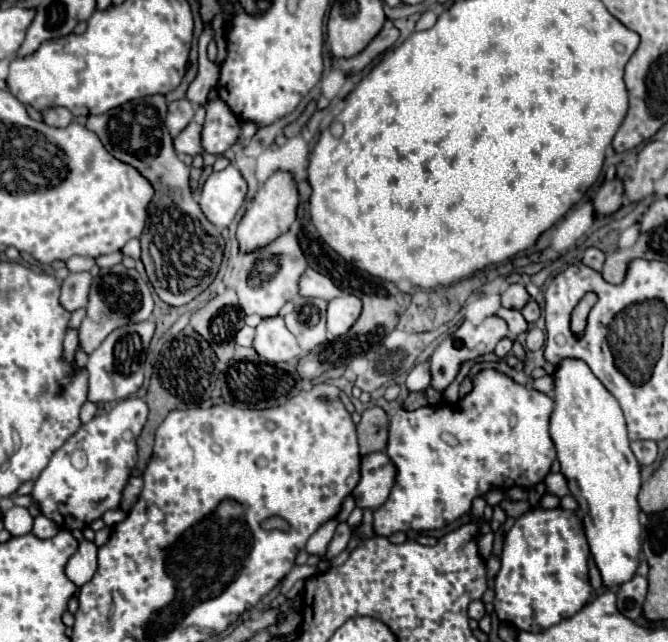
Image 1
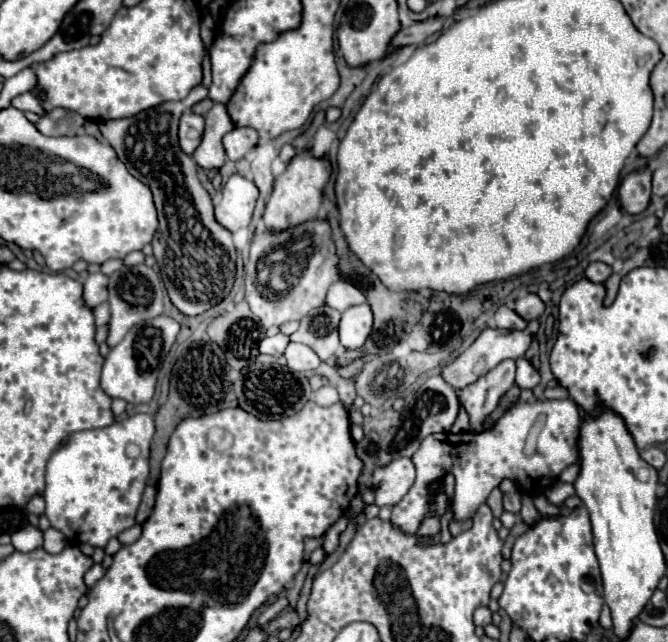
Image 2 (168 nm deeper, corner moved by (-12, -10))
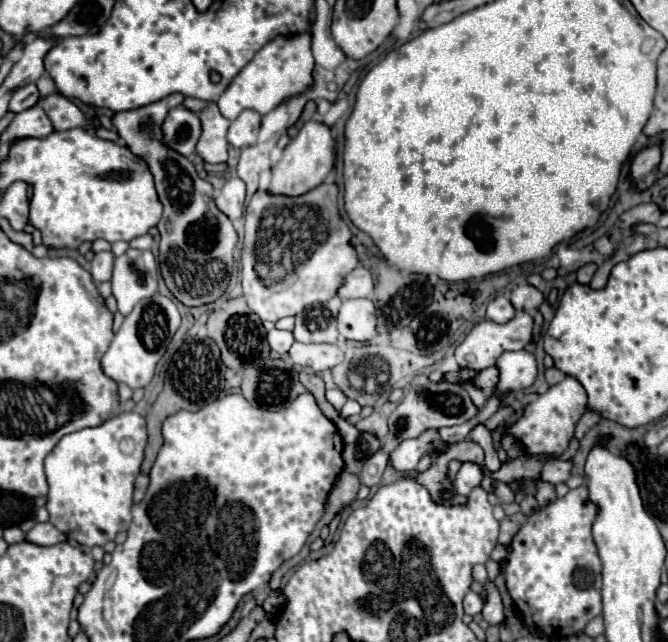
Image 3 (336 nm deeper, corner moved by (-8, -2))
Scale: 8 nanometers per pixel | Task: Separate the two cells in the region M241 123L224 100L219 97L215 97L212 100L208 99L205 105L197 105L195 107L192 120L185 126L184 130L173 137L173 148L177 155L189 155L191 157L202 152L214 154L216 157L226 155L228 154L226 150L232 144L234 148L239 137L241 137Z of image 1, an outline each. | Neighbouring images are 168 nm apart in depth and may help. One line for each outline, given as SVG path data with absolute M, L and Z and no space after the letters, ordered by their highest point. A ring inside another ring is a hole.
M215 97L205 103L205 122L201 132L203 152L220 157L241 137L241 121L230 110L228 104Z
M205 105L195 107L194 117L184 130L173 137L173 148L177 155L194 157L203 152L201 146L201 132L205 122Z

